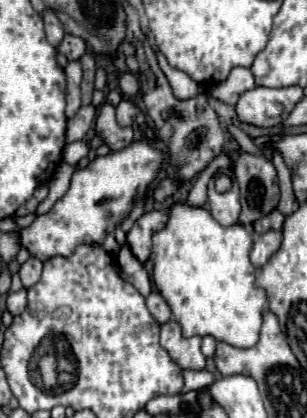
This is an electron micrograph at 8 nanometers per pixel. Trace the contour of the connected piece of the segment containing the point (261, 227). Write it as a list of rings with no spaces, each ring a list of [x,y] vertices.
[[[272,211],[272,213],[264,215],[262,219],[258,219],[254,223],[254,231],[256,233],[264,233],[264,231],[270,231],[270,229],[280,231],[282,229],[282,223],[284,223],[284,215],[280,211]]]

